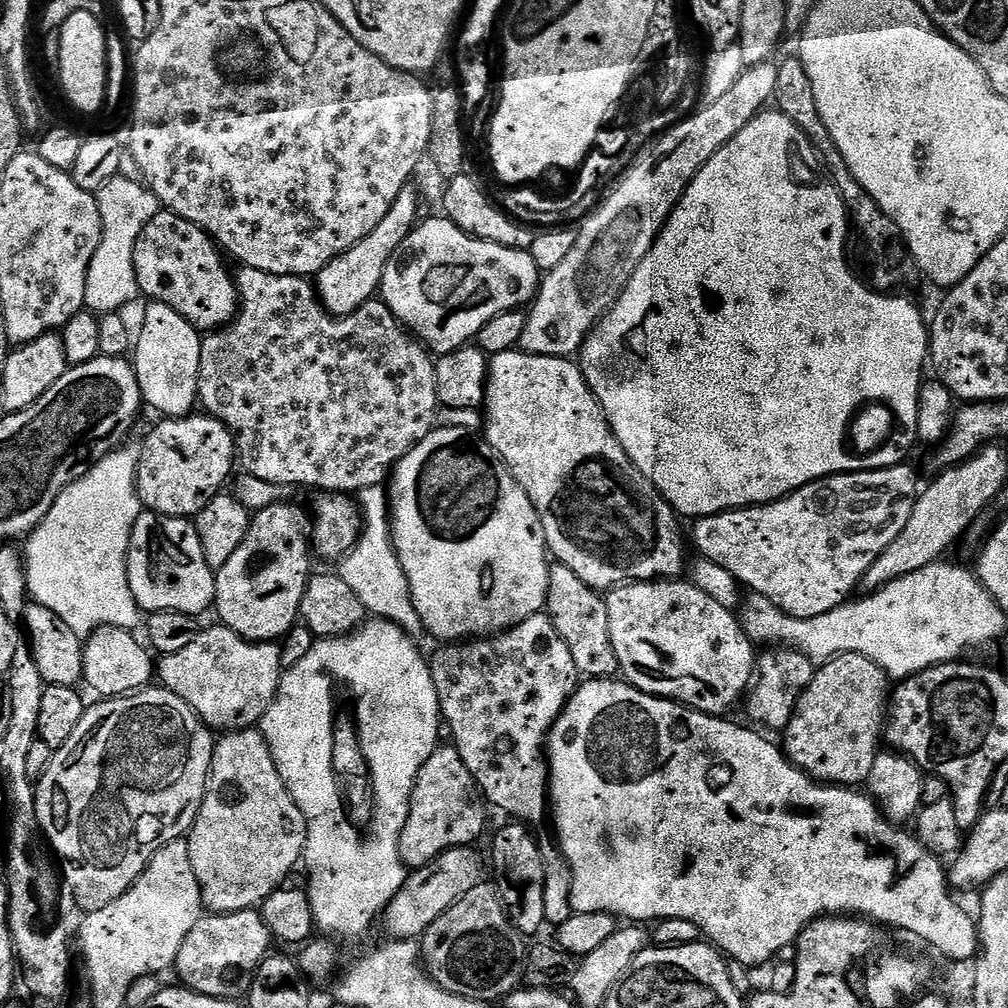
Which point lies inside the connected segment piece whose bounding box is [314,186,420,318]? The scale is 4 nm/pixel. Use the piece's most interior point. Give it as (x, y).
(347, 282)

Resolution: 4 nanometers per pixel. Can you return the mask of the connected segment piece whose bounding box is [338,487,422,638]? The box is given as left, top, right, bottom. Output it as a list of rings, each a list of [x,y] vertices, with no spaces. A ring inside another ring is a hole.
[[[383,487],[365,488],[359,493],[358,503],[362,513],[360,541],[339,561],[338,574],[346,582],[346,586],[350,586],[354,594],[358,594],[358,602],[362,602],[365,613],[394,622],[409,636],[419,637],[422,625],[418,610],[412,601],[406,574],[398,562],[396,548],[392,545],[389,493]]]

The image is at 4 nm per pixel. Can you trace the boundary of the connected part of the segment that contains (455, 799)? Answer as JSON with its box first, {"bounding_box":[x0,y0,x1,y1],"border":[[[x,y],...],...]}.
{"bounding_box":[396,746,485,870],"border":[[[454,746],[437,747],[430,758],[418,770],[414,790],[408,807],[406,826],[402,826],[396,849],[405,869],[415,870],[434,862],[438,854],[451,848],[466,848],[475,845],[475,840],[484,832],[485,801],[480,795],[476,780],[466,770],[466,762]]]}

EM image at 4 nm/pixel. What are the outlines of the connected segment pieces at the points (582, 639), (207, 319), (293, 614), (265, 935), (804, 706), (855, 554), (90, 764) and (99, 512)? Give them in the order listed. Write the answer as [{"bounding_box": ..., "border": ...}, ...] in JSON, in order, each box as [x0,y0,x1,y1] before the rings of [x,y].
[{"bounding_box":[546,563,620,680],"border":[[[553,563],[548,570],[548,602],[546,615],[554,622],[558,638],[566,642],[574,657],[574,666],[581,677],[590,680],[607,680],[620,672],[614,642],[610,642],[610,618],[606,614],[606,599],[597,589],[591,588],[570,566]]]},{"bounding_box":[134,210,240,334],"border":[[[161,210],[146,222],[146,230],[138,234],[138,242],[134,246],[134,274],[141,293],[149,301],[170,306],[170,310],[178,310],[190,326],[194,326],[201,334],[217,331],[236,319],[240,306],[240,294],[236,290],[233,273],[228,273],[224,265],[226,256],[208,233],[201,230],[194,222],[182,218],[178,214]]]},{"bounding_box":[214,504,313,642],"border":[[[268,504],[260,513],[251,517],[246,538],[242,546],[216,572],[216,599],[214,612],[220,615],[219,623],[225,628],[234,630],[242,638],[257,642],[279,641],[297,623],[300,615],[302,594],[308,585],[308,577],[313,575],[313,553],[310,551],[310,540],[306,528],[300,523],[306,516],[288,504]]]},{"bounding_box":[174,908,274,999],"border":[[[247,908],[241,912],[205,914],[194,930],[186,934],[186,942],[182,942],[182,950],[178,950],[174,972],[180,975],[181,985],[202,994],[222,999],[244,998],[252,985],[252,974],[269,955],[271,944],[274,944],[272,931],[264,925],[259,911]]]},{"bounding_box":[782,654,890,786],"border":[[[842,654],[819,665],[813,671],[810,686],[798,698],[794,714],[783,729],[782,751],[789,762],[801,768],[813,780],[833,786],[860,786],[870,778],[874,758],[882,748],[886,723],[886,705],[890,700],[890,678],[870,658],[858,654]]]},{"bounding_box":[692,464,918,618],"border":[[[910,464],[823,476],[772,504],[701,516],[695,521],[692,540],[703,559],[726,566],[745,589],[762,594],[762,598],[770,598],[774,606],[794,618],[818,618],[818,614],[826,614],[826,610],[834,610],[845,603],[855,593],[852,591],[861,587],[866,570],[870,570],[882,550],[902,534],[902,526],[910,522],[918,495],[916,472]]]},{"bounding_box":[36,686,214,914],"border":[[[149,686],[127,696],[109,696],[97,699],[95,702],[97,704],[93,708],[92,705],[85,707],[82,722],[78,722],[74,734],[70,734],[68,741],[53,751],[50,766],[36,784],[36,813],[40,823],[39,831],[43,839],[45,836],[52,843],[57,858],[64,860],[58,864],[63,883],[67,887],[68,884],[72,887],[72,896],[76,899],[77,906],[81,908],[81,913],[84,914],[102,910],[102,906],[110,906],[114,898],[122,898],[122,894],[130,890],[130,886],[139,878],[142,870],[146,870],[150,858],[154,858],[159,848],[187,837],[189,830],[192,829],[192,823],[196,821],[198,810],[202,806],[202,798],[208,785],[208,771],[212,769],[214,747],[213,733],[200,721],[196,711],[186,706],[186,702],[182,702],[182,698],[178,698],[178,694],[174,694],[169,688]]]},{"bounding_box":[22,442,142,638],"border":[[[132,442],[96,461],[78,482],[58,494],[22,548],[29,597],[54,610],[82,638],[102,626],[135,629],[136,619],[142,616],[128,581],[130,534],[142,511],[136,492],[139,461],[139,447]]]}]

